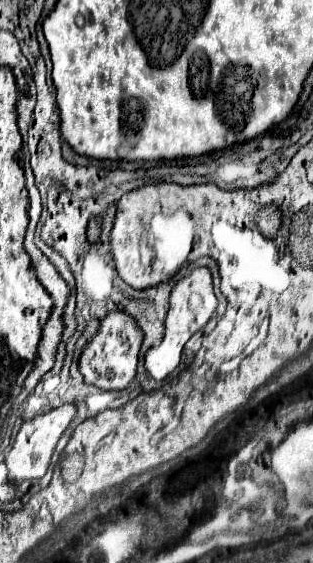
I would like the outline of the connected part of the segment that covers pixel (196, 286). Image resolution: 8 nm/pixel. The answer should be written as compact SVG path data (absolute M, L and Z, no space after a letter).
M195 268L189 276L181 278L173 286L171 298L169 298L169 312L165 318L165 336L157 346L149 348L145 354L146 372L150 378L163 381L179 366L181 350L183 350L185 342L213 318L217 304L219 302L217 302L217 296L213 292L211 274L207 268Z

